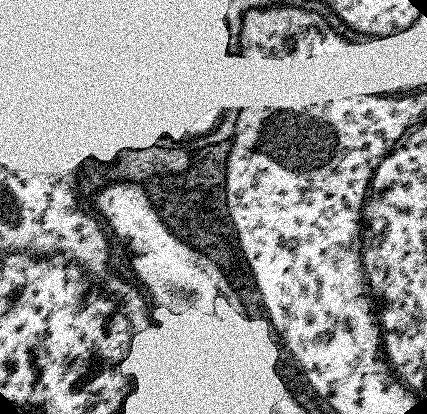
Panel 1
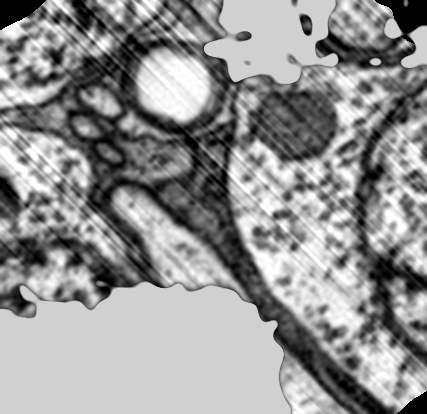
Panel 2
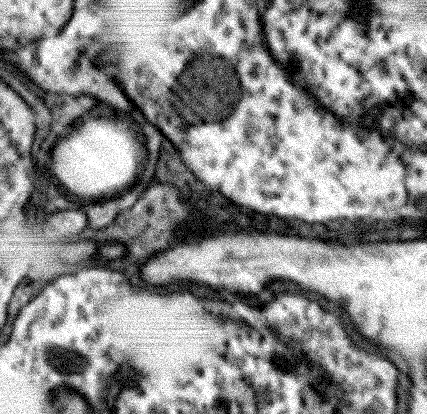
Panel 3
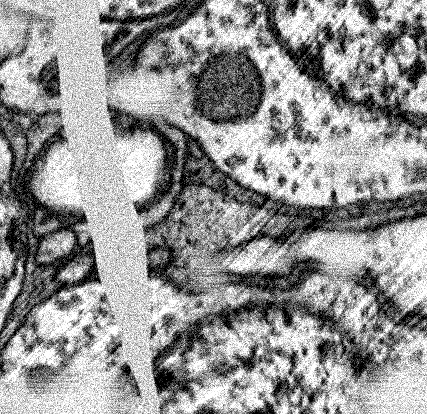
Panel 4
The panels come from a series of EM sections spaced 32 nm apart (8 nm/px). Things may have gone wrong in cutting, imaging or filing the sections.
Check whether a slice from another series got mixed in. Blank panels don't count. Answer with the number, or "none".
none

